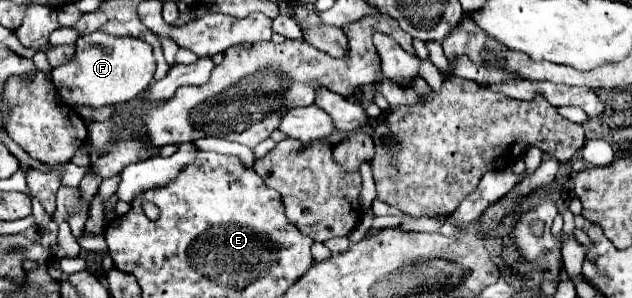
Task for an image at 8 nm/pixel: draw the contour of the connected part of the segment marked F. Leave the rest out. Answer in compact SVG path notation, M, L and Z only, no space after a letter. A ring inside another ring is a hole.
M106 33L82 35L76 41L76 53L68 63L52 69L52 81L60 99L70 107L90 107L98 109L104 105L126 103L140 93L152 81L156 71L156 61L152 47L134 37L112 37Z

